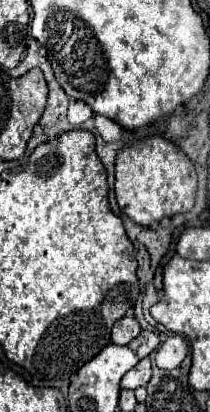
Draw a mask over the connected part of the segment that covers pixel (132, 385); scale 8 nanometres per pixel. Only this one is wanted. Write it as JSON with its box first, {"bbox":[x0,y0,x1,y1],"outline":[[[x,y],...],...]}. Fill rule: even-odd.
{"bbox":[121,358,151,390],"outline":[[[143,358],[135,368],[131,368],[123,378],[121,378],[121,388],[135,390],[139,386],[145,386],[151,378],[151,360]]]}

